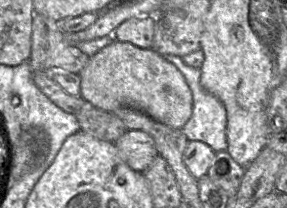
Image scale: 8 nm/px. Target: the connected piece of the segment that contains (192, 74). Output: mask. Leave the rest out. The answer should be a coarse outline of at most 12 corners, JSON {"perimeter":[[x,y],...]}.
{"perimeter":[[163,57],[182,73],[193,111],[181,128],[188,141],[226,151],[226,109],[202,88],[201,69]]}

